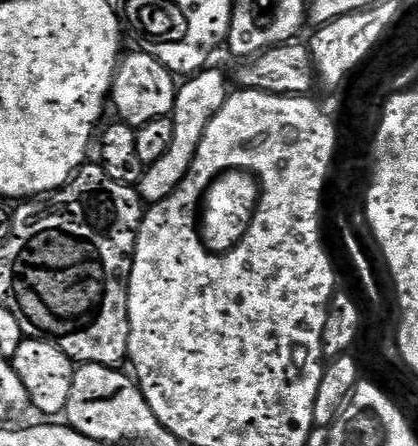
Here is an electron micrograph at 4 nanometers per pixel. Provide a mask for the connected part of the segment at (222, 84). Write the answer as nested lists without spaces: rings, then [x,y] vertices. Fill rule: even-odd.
[[[203,69],[195,71],[185,81],[178,83],[176,101],[172,105],[172,113],[168,118],[172,125],[176,125],[175,137],[172,137],[172,145],[152,165],[146,167],[145,173],[140,177],[136,185],[138,195],[143,204],[153,205],[164,201],[184,181],[188,169],[192,169],[192,161],[196,157],[196,149],[200,149],[200,140],[204,137],[208,124],[220,109],[224,109],[224,101],[230,96],[232,83],[226,80],[222,71],[210,71]]]

